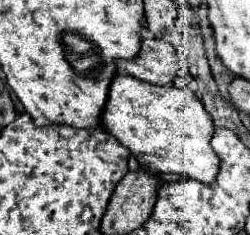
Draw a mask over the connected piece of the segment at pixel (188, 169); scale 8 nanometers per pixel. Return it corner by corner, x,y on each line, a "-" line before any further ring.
116,75
110,85
110,99
102,115
104,129
114,135
142,167
158,173
178,173
200,183
216,181
220,159
210,147
214,121
206,113
202,101
188,87
150,85
130,75

